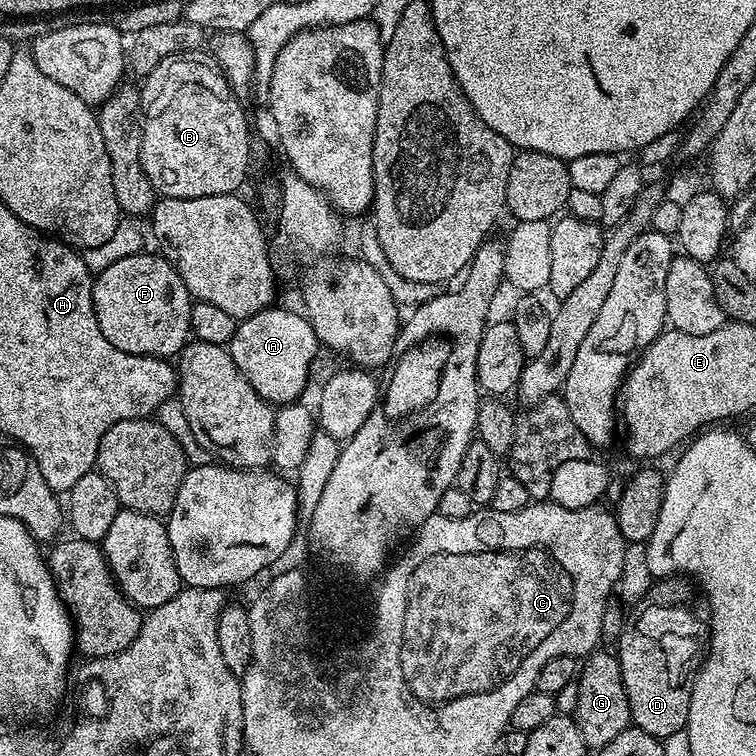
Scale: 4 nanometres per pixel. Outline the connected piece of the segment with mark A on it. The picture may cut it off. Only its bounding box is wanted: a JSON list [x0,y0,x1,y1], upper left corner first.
[228,306,320,406]

